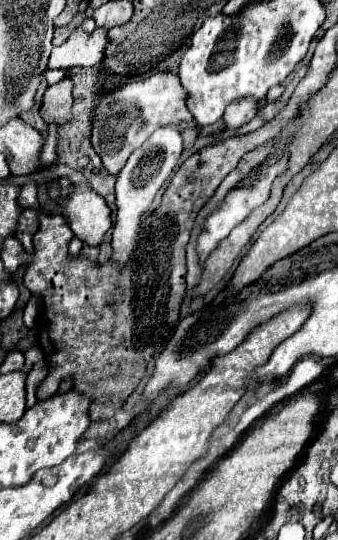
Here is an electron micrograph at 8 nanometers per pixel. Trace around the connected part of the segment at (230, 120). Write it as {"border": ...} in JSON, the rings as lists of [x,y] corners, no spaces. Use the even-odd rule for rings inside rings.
{"border":[[[236,99],[226,107],[224,123],[228,127],[242,127],[244,123],[252,121],[258,113],[258,99]]]}

